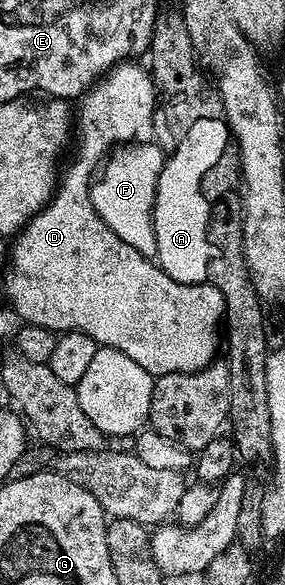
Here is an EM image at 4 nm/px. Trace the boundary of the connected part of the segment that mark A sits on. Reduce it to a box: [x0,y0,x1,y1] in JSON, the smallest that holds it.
[153,119,231,283]

